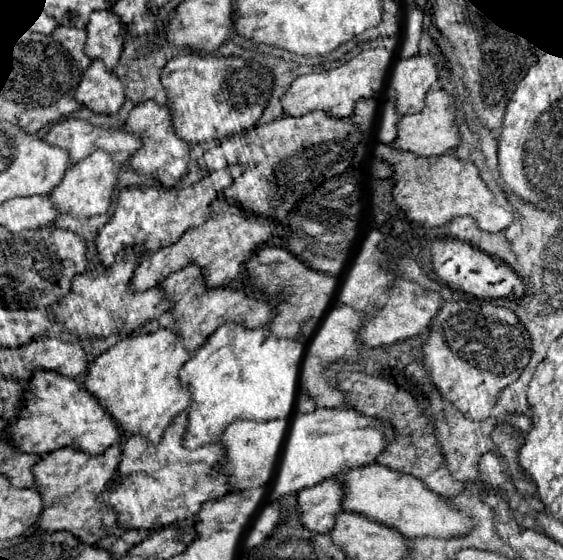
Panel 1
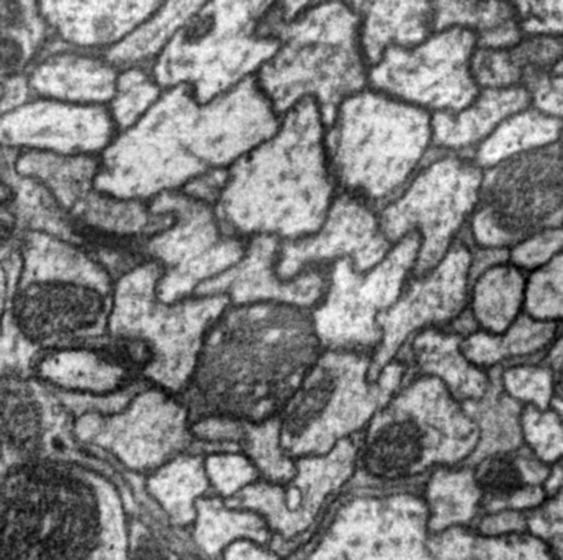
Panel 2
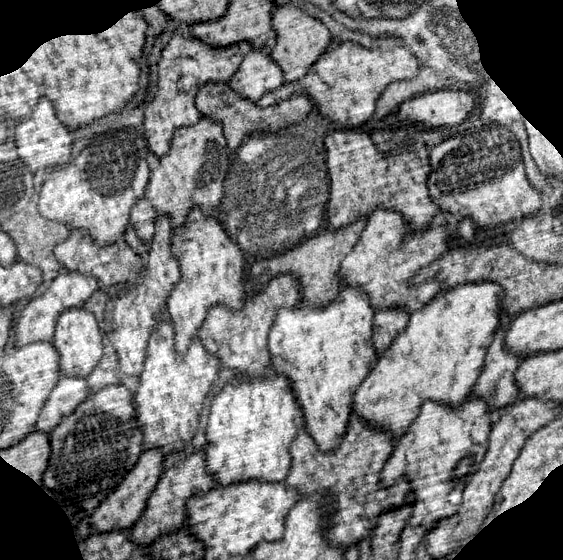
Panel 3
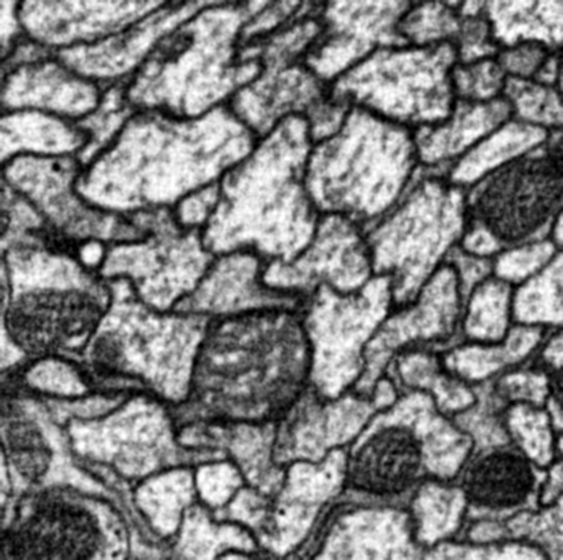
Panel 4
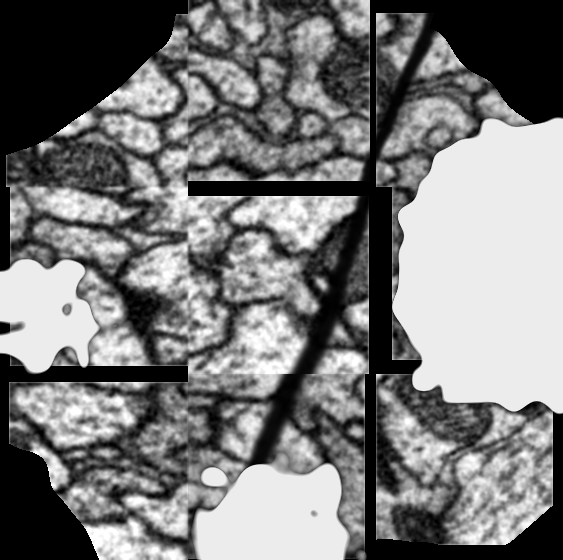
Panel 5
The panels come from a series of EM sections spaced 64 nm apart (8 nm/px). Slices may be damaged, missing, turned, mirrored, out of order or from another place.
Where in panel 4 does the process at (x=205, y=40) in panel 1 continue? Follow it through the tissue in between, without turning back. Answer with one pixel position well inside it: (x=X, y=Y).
(x=437, y=510)

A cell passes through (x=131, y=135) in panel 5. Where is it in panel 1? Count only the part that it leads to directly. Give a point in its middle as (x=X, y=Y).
(x=33, y=211)

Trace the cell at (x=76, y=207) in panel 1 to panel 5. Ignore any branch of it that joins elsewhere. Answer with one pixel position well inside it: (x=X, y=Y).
(x=193, y=95)

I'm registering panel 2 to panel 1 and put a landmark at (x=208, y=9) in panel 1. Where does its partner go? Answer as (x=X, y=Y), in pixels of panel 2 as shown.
(x=461, y=500)

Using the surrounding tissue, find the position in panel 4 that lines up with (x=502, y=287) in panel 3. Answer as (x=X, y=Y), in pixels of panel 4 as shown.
(x=82, y=186)

